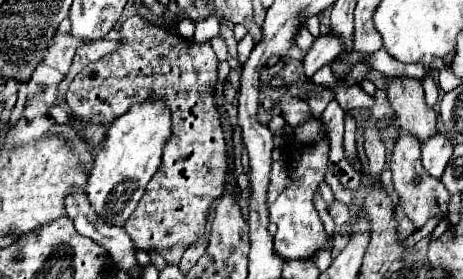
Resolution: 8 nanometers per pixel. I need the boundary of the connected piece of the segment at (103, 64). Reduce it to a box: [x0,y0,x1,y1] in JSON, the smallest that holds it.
[66,16,226,262]

